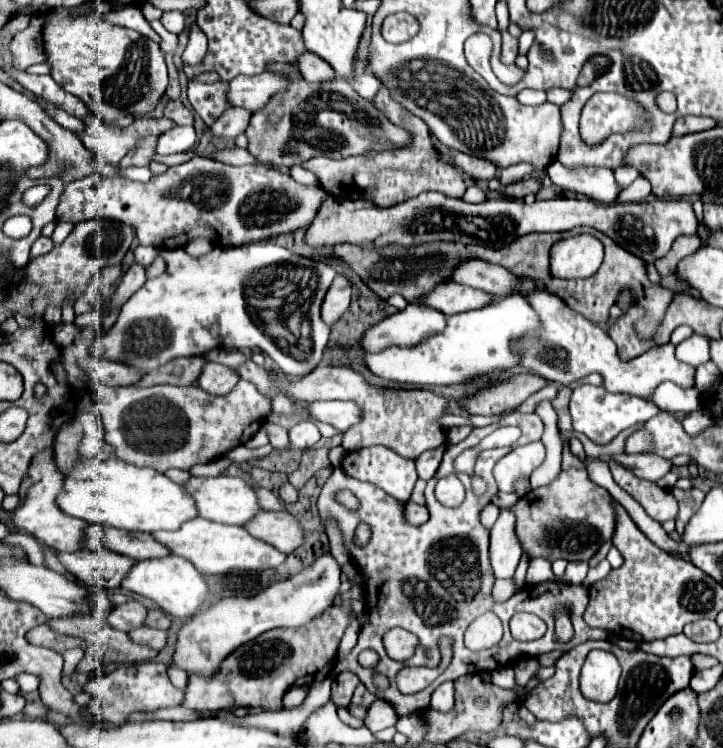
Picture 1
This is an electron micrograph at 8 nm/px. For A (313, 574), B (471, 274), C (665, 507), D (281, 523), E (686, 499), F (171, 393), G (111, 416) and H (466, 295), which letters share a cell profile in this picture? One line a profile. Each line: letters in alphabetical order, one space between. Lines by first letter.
A
B
C
D
E
F G
H

